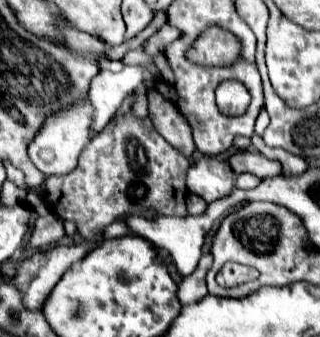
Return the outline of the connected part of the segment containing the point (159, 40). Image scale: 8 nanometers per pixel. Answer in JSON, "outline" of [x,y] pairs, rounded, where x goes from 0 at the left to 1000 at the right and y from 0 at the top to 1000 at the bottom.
{"outline":[[[516,68],[516,74],[459,122],[453,157],[459,157],[466,169],[484,169],[484,163],[509,157],[516,139],[522,139],[534,122],[547,122],[547,116],[553,116],[553,86],[547,86],[541,74]]]}

